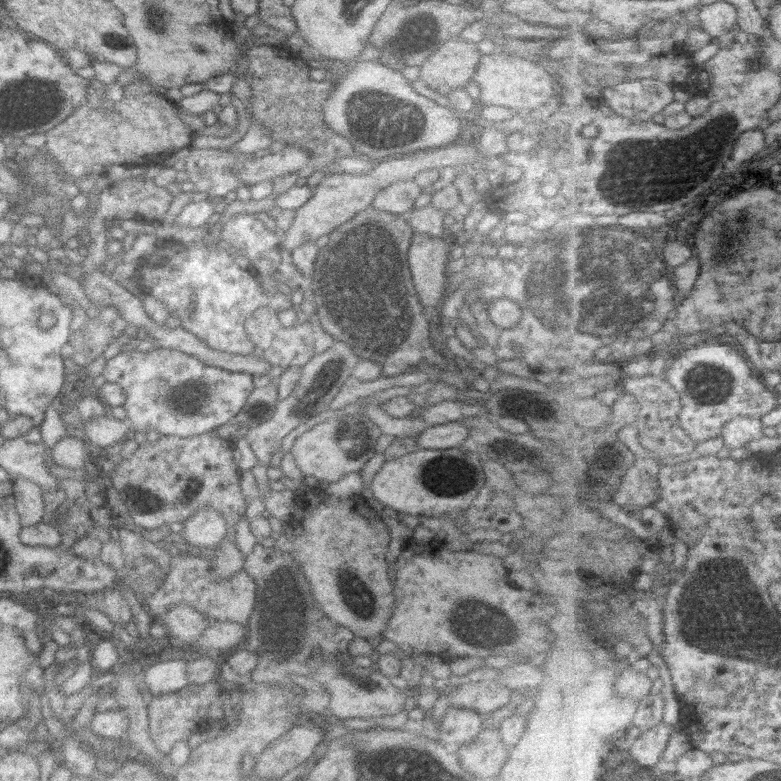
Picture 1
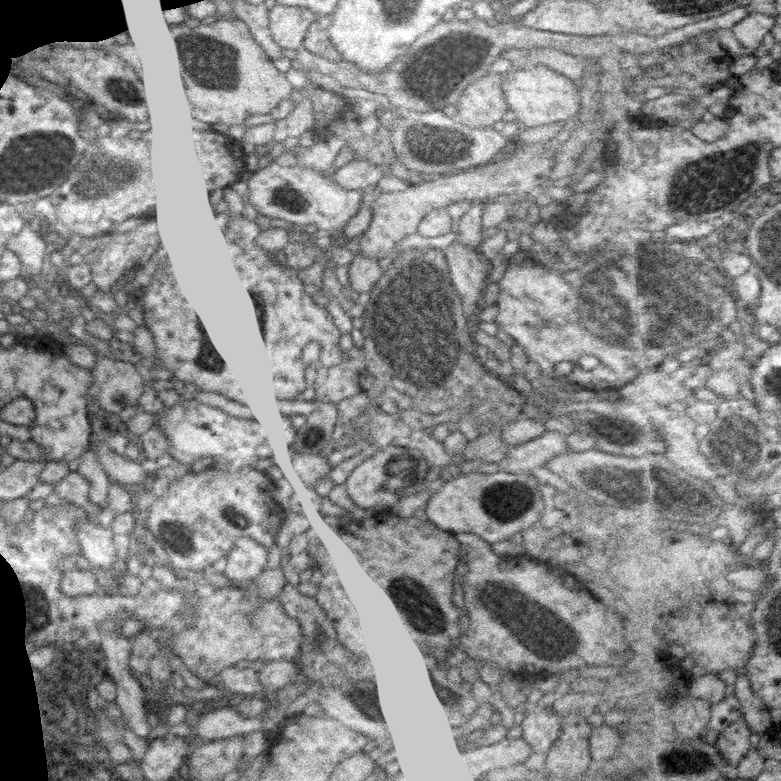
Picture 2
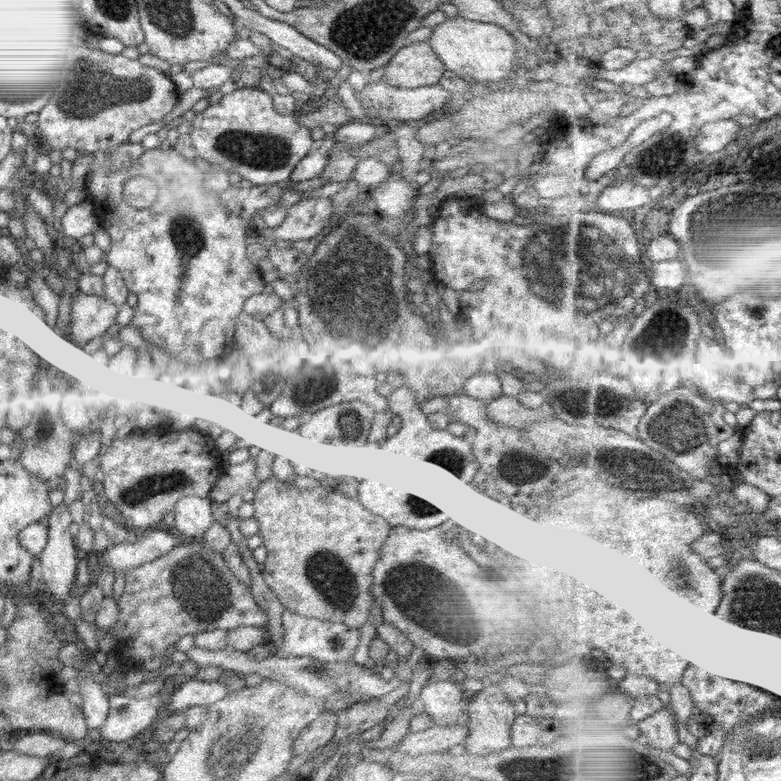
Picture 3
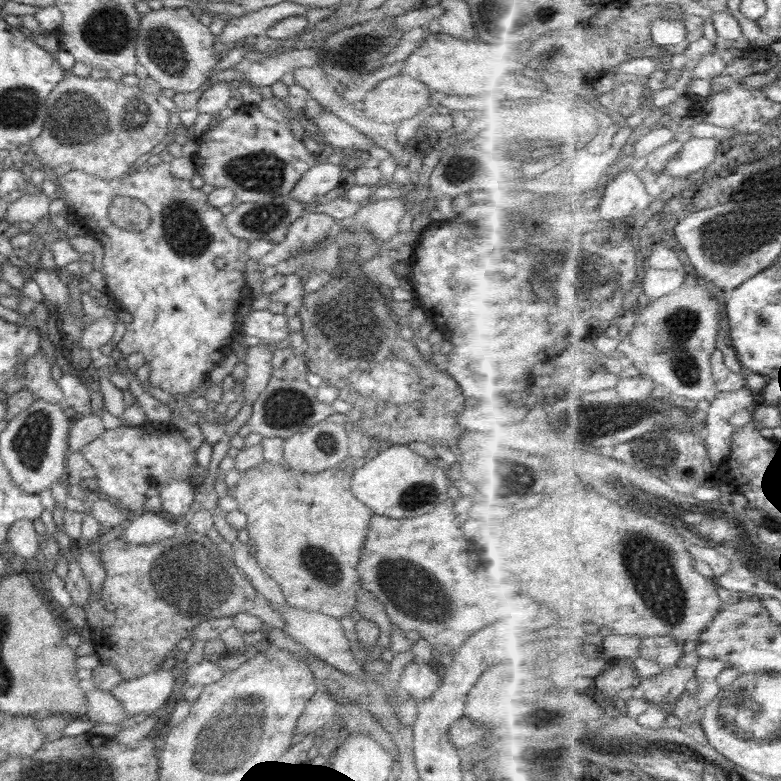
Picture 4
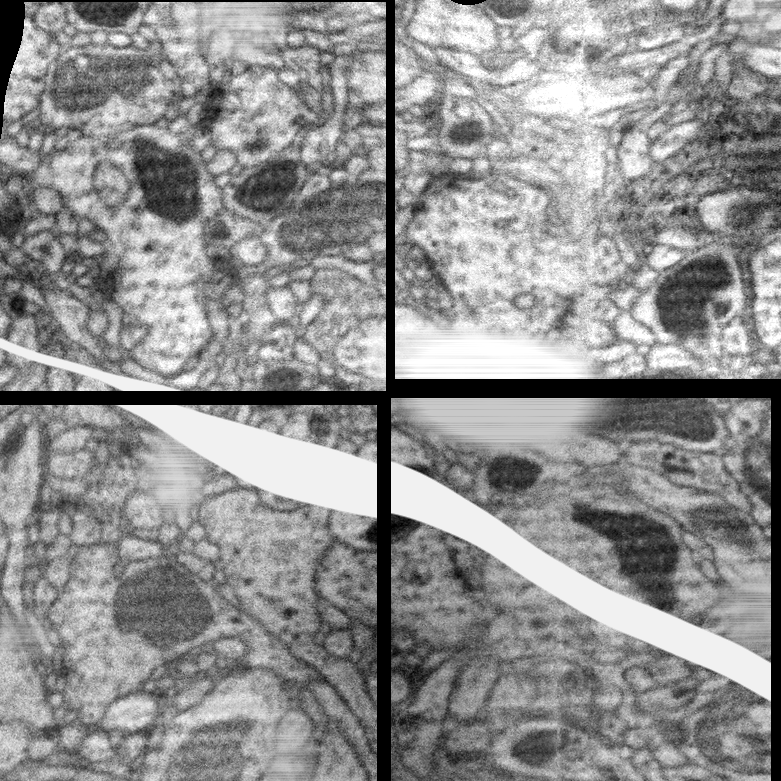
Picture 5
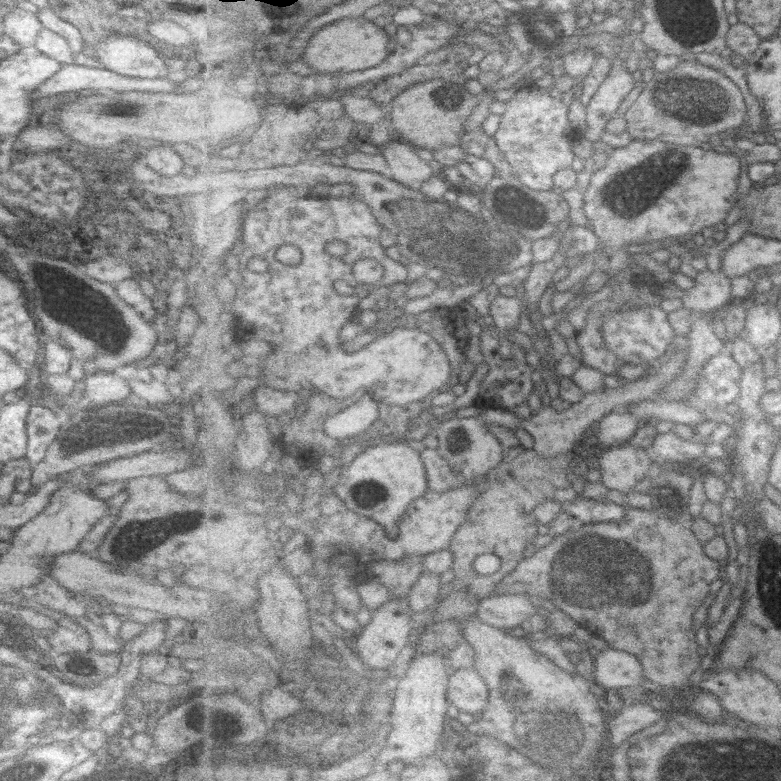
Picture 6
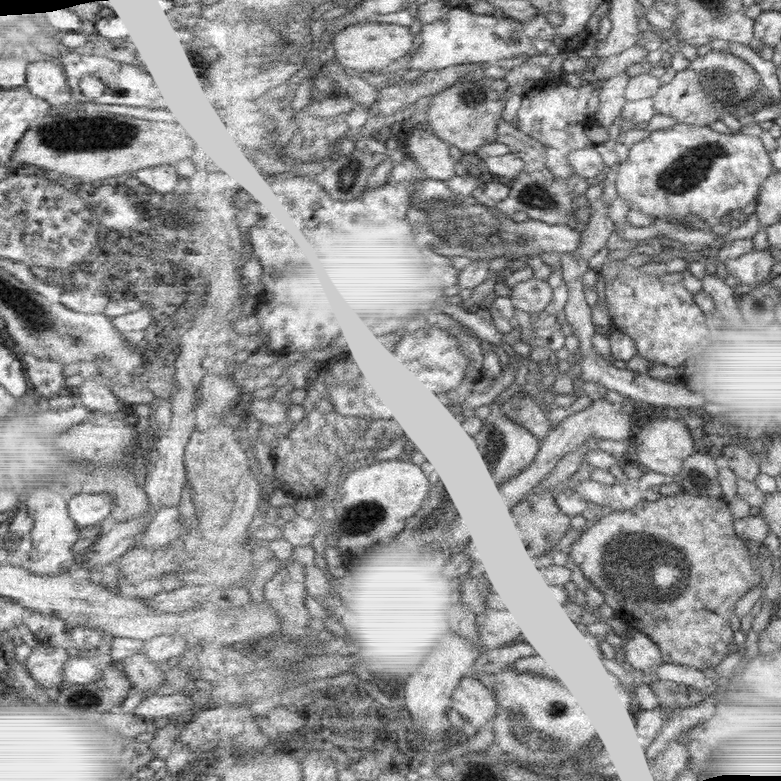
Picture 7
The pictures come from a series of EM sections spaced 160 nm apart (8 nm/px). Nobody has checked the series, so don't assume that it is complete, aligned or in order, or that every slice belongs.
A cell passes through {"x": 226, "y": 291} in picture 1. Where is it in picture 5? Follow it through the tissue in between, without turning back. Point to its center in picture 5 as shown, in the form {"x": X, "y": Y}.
{"x": 154, "y": 264}

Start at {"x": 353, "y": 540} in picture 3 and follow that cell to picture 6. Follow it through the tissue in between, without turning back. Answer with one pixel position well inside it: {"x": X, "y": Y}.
{"x": 502, "y": 522}

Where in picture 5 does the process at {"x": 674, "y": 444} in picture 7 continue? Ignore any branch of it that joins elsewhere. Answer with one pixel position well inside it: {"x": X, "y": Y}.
{"x": 141, "y": 510}

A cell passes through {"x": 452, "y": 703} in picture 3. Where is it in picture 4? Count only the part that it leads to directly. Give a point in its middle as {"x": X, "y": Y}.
{"x": 420, "y": 681}

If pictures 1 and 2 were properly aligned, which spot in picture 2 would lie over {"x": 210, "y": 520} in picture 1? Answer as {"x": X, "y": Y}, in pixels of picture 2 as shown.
{"x": 259, "y": 562}

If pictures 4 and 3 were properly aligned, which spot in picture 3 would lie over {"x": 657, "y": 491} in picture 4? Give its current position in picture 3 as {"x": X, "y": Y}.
{"x": 677, "y": 474}

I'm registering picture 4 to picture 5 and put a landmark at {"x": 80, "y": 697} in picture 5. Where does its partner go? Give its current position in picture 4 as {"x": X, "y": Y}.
{"x": 105, "y": 665}

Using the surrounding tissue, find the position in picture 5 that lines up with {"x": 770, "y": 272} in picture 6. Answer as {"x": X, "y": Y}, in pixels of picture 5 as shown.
{"x": 6, "y": 270}

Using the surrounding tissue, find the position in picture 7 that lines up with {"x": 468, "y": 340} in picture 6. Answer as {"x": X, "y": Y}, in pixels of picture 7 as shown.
{"x": 505, "y": 330}

